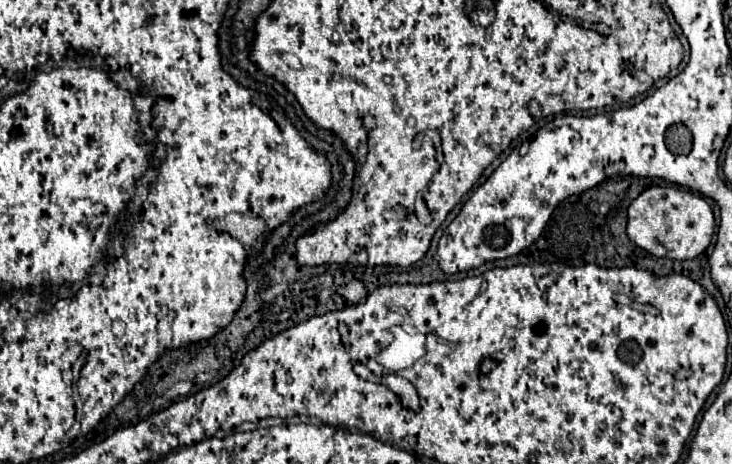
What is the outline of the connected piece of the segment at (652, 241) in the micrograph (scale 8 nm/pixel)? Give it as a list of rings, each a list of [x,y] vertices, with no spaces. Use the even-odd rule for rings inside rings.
[[[648,187],[628,207],[628,237],[654,257],[694,259],[706,251],[714,235],[714,215],[710,205],[686,189],[678,187]]]

